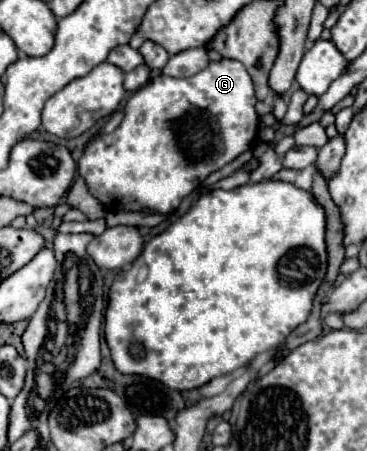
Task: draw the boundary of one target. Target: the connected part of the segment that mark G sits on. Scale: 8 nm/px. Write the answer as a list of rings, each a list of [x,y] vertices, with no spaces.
[[[221,60],[221,62],[211,62],[203,72],[195,74],[195,76],[189,76],[189,78],[171,78],[171,76],[157,76],[153,78],[149,84],[145,84],[143,88],[139,88],[125,104],[125,118],[123,122],[119,124],[119,128],[107,136],[93,136],[79,160],[79,176],[85,180],[89,192],[93,198],[97,198],[107,210],[111,212],[117,212],[117,210],[125,210],[125,212],[157,212],[157,214],[169,214],[173,212],[181,200],[185,196],[189,196],[211,172],[215,170],[221,170],[225,164],[233,162],[239,154],[243,154],[245,150],[251,148],[253,144],[253,138],[257,134],[257,112],[255,112],[255,104],[257,104],[257,98],[255,98],[255,90],[253,90],[253,82],[251,82],[251,76],[247,74],[247,70],[243,68],[243,64],[239,64],[237,60]]]

